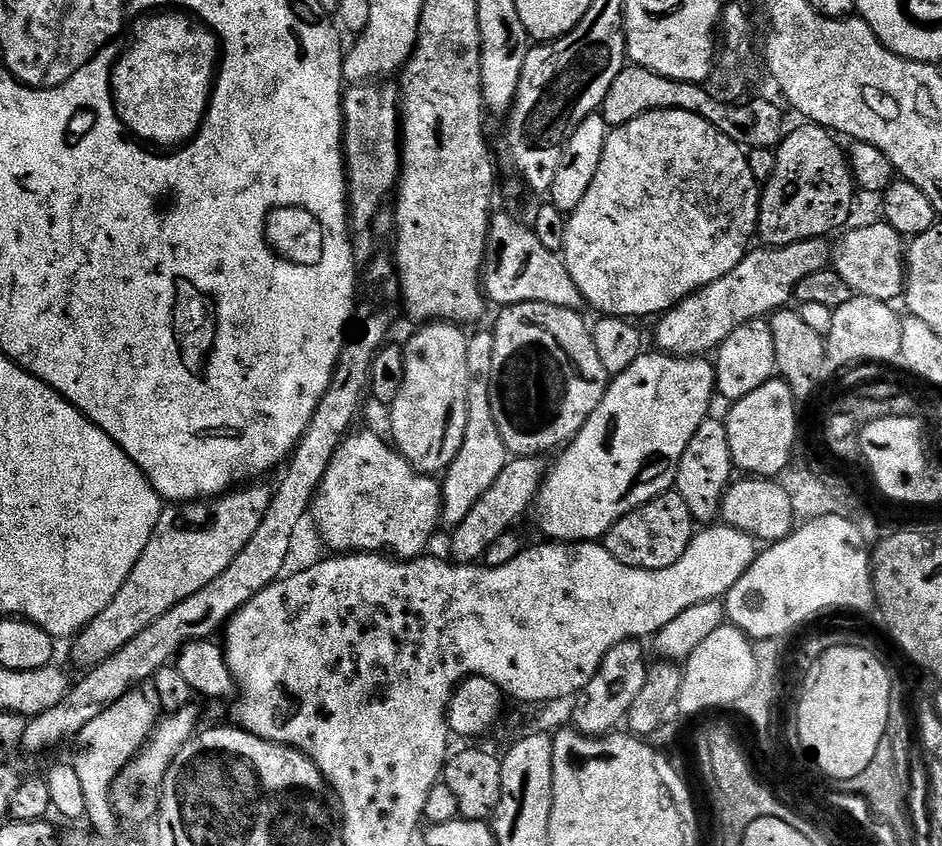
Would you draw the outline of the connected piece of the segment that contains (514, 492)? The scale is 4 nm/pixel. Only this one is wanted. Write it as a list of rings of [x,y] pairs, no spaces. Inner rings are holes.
[[[545,455],[519,456],[509,459],[508,464],[498,474],[494,486],[474,502],[474,510],[462,518],[460,524],[451,529],[452,532],[452,556],[457,564],[474,564],[483,561],[486,550],[502,538],[504,532],[511,532],[517,526],[516,519],[519,516],[529,515],[536,499],[537,491],[548,474],[550,462]]]

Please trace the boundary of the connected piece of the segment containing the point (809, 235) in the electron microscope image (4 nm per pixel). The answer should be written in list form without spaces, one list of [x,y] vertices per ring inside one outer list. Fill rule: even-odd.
[[[804,122],[801,125],[793,131],[791,129],[775,149],[774,173],[765,181],[761,189],[757,237],[765,247],[785,248],[799,241],[829,237],[830,233],[838,229],[841,231],[850,218],[854,196],[856,192],[858,193],[851,161],[845,149],[843,152],[834,140],[836,138],[833,133],[811,122]]]

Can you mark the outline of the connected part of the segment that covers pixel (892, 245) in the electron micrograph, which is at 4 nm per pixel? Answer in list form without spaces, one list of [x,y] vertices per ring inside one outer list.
[[[886,222],[845,231],[834,244],[834,270],[850,286],[853,294],[896,302],[904,295],[906,283],[906,244]]]

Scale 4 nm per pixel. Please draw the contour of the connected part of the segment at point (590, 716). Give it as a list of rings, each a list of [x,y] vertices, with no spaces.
[[[638,640],[618,642],[618,646],[614,646],[606,658],[602,658],[598,674],[594,674],[594,678],[590,678],[587,686],[575,697],[571,727],[584,736],[607,736],[615,733],[619,729],[616,727],[627,721],[630,706],[641,693],[650,669],[650,661],[644,657],[644,646]]]

